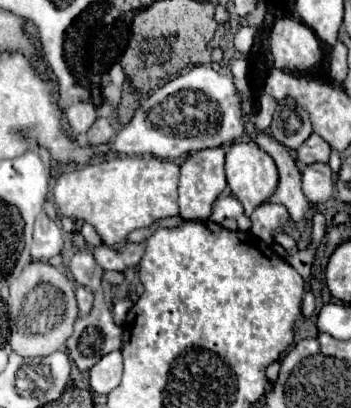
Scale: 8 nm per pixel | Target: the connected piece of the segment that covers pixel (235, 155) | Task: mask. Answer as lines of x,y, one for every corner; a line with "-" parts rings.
234,142
226,152
226,180
232,190
232,194
242,202
245,214
250,216
254,208
258,208
276,188
278,184
278,170
274,160
260,150
254,142

